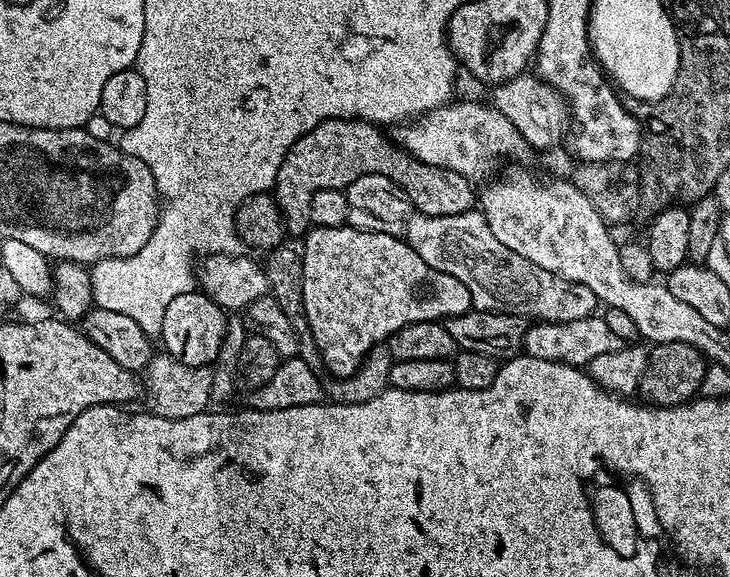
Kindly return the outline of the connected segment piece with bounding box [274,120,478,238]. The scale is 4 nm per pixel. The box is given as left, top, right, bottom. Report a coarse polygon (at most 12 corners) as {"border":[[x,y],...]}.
{"border":[[366,120],[290,146],[274,185],[289,237],[324,188],[390,178],[421,216],[477,207],[473,181],[415,160]]}

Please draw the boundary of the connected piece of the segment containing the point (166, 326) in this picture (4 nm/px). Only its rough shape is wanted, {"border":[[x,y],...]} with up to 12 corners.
{"border":[[199,290],[178,294],[158,340],[186,366],[212,366],[225,309]]}

